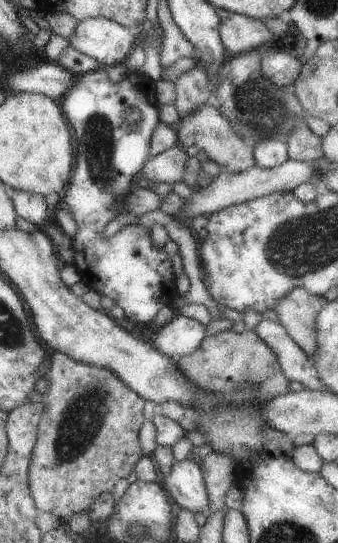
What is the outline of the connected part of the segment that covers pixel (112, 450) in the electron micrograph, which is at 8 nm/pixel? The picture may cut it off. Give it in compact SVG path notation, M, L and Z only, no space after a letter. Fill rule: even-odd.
M55 352L48 358L43 376L49 387L43 393L43 413L38 436L29 463L29 491L37 511L51 513L65 521L69 515L86 512L91 503L103 493L111 491L119 479L127 478L142 458L139 429L144 422L145 400L131 391L113 371L79 363L64 353Z

